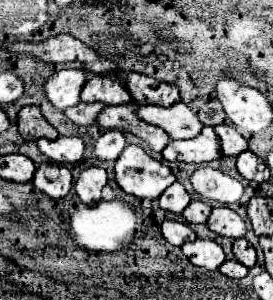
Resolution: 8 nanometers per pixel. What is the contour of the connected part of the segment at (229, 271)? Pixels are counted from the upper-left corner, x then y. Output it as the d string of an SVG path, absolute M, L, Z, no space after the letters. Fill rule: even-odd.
M226 260L224 266L220 266L220 272L228 278L244 278L248 274L248 268L244 268L238 260Z

